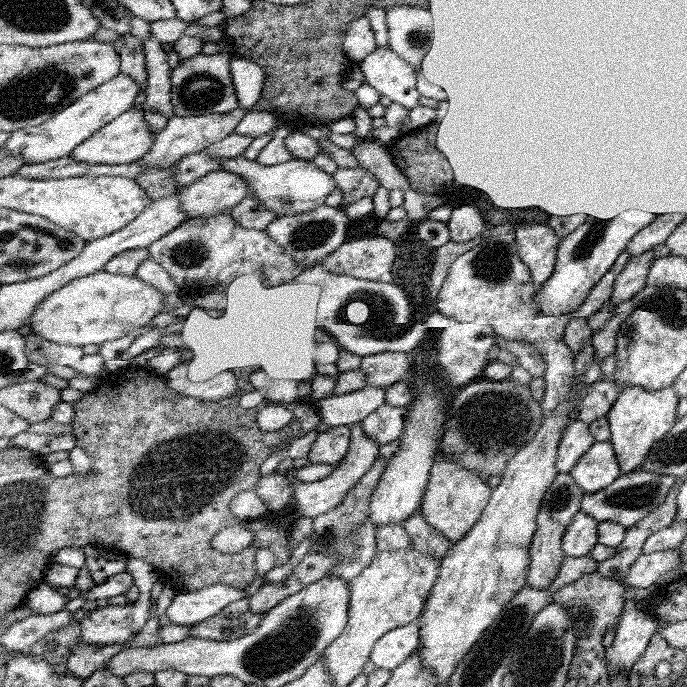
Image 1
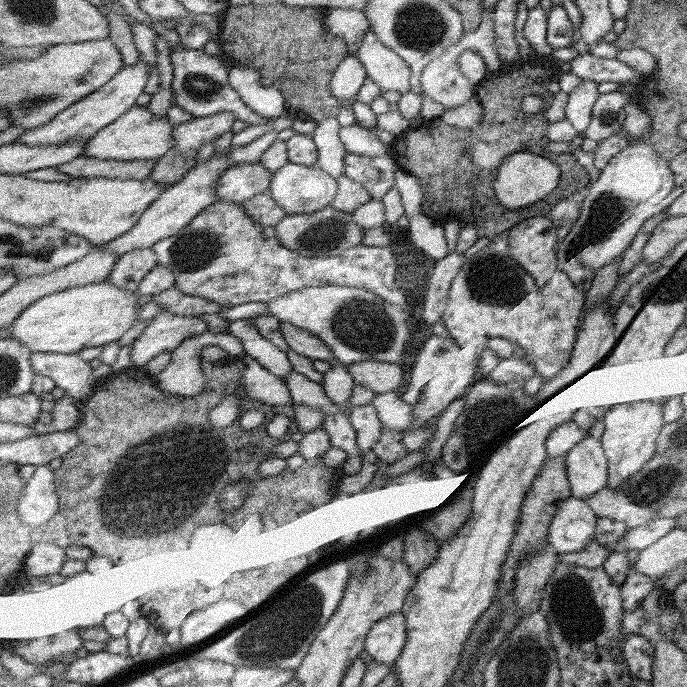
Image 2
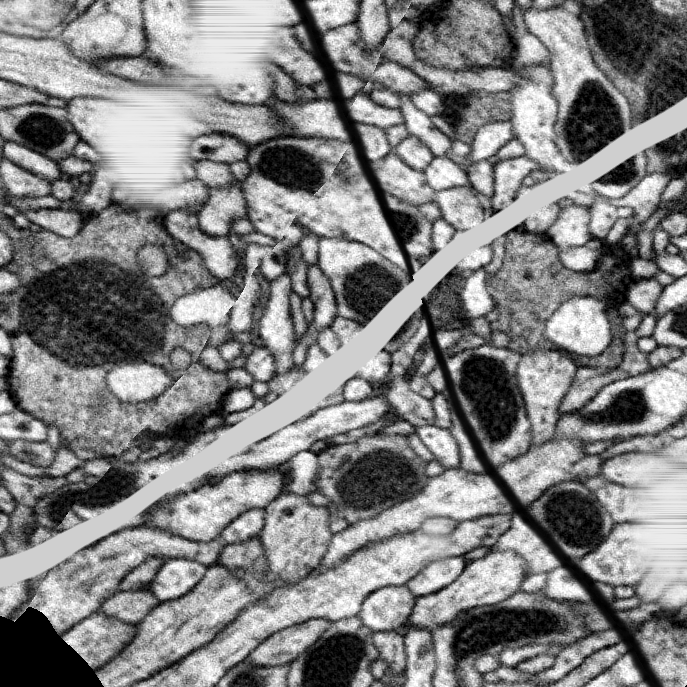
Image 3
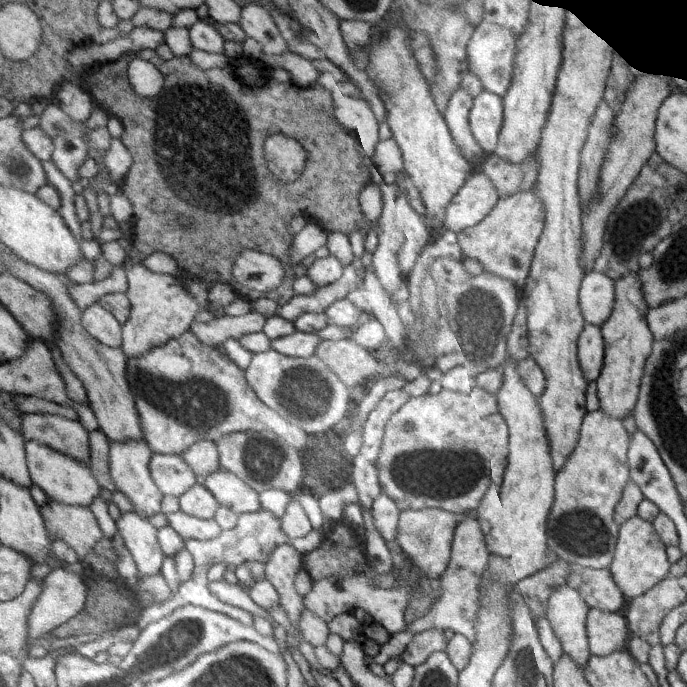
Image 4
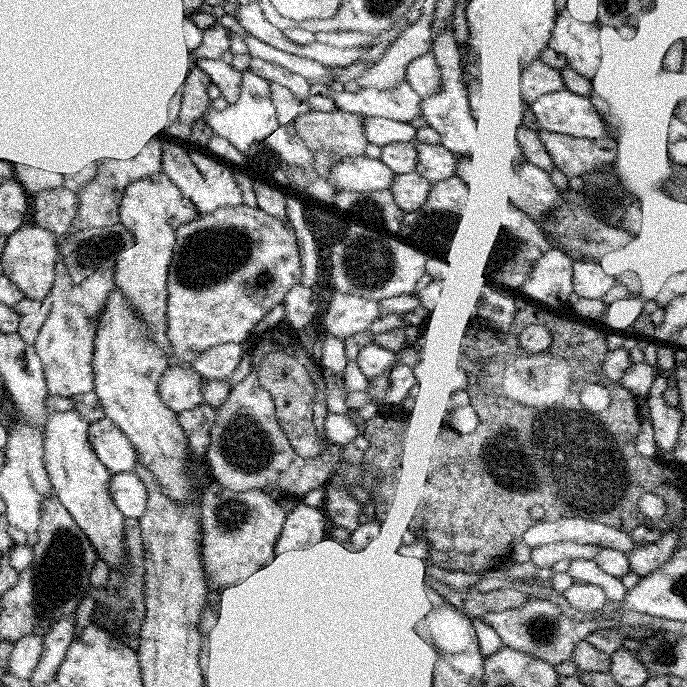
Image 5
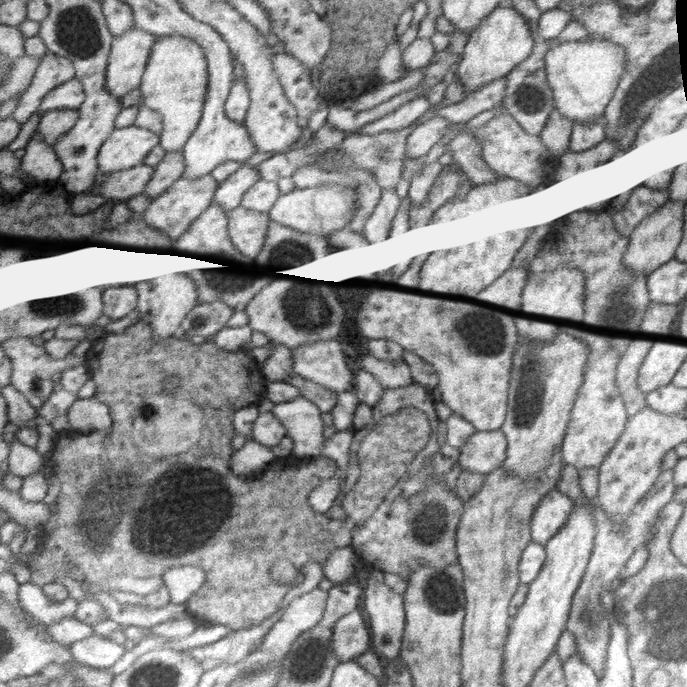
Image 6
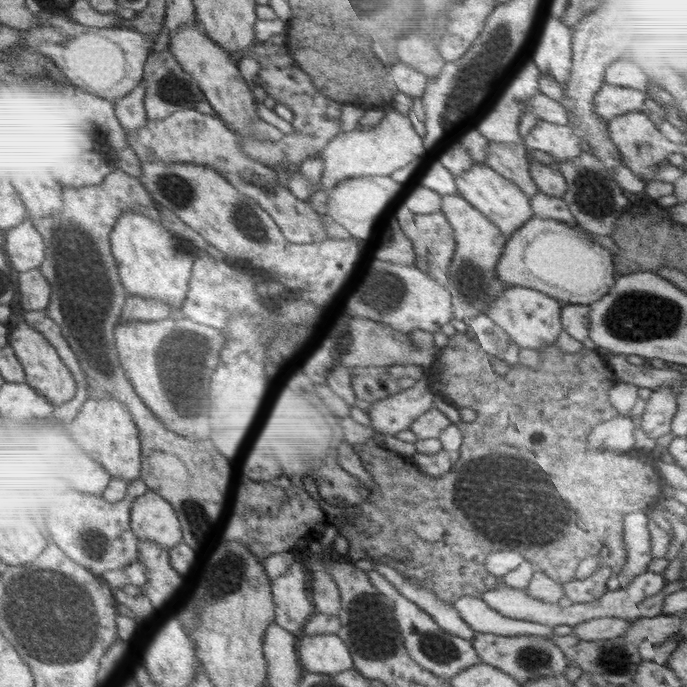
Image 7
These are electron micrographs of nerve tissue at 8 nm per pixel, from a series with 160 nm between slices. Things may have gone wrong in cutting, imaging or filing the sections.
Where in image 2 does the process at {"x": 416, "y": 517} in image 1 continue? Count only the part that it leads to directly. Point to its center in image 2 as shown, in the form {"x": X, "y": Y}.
{"x": 422, "y": 551}

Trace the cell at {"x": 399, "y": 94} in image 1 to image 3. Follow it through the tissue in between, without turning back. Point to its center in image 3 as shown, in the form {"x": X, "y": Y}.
{"x": 535, "y": 109}

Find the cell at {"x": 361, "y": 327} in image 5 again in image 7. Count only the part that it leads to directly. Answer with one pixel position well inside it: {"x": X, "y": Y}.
{"x": 374, "y": 345}

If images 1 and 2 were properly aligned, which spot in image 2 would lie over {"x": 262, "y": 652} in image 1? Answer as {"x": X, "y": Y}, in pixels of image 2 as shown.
{"x": 256, "y": 642}

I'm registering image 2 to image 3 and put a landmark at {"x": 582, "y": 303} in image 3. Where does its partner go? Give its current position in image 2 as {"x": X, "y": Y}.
{"x": 509, "y": 158}

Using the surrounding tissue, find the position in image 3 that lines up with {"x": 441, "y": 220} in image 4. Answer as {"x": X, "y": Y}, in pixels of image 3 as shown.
{"x": 250, "y": 497}

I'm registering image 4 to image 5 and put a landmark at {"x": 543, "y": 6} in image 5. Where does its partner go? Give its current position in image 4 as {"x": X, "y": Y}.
{"x": 44, "y": 594}

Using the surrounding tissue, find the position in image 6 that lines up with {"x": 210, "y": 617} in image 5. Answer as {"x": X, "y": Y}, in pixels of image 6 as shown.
{"x": 456, "y": 686}

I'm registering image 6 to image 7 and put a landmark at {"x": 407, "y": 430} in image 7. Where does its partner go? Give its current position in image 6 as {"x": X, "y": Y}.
{"x": 279, "y": 437}

